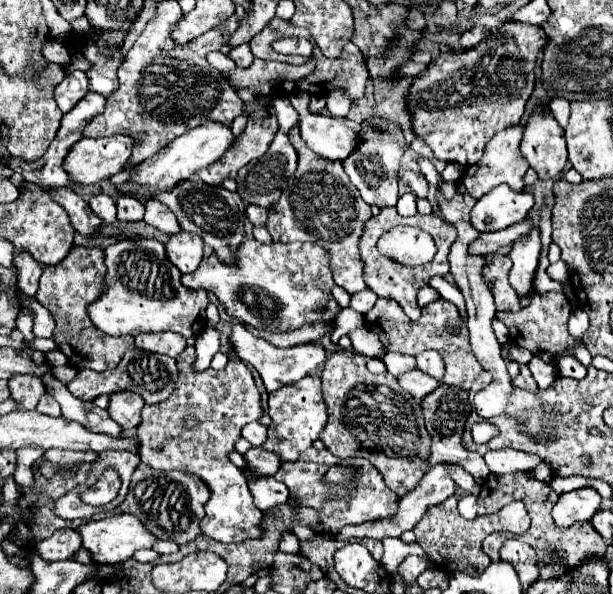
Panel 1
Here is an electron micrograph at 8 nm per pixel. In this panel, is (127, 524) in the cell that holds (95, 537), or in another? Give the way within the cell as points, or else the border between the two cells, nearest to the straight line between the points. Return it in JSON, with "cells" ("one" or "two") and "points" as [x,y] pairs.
{"cells":"one","points":[[100,537]]}

